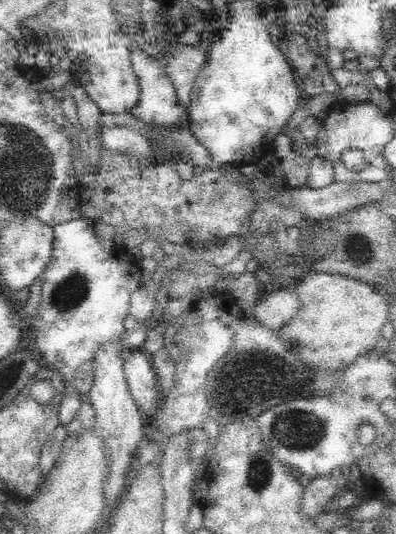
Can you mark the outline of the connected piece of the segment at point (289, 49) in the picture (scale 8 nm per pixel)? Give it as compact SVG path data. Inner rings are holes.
M295 32L280 39L280 48L298 79L307 77L315 70L317 53L309 46L303 34Z

